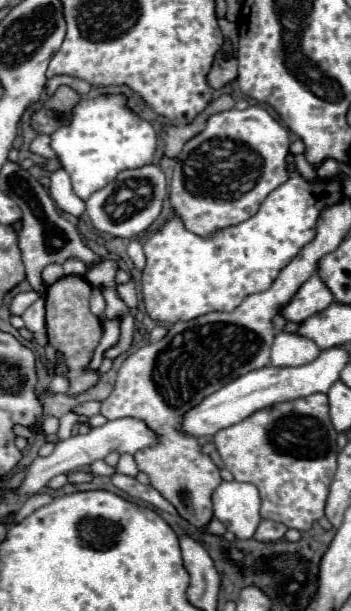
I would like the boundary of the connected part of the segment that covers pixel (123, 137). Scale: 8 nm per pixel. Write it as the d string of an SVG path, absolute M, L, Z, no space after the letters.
M105 96L79 102L73 110L71 124L51 134L51 148L57 152L63 170L71 176L75 194L87 200L121 170L151 164L157 148L157 134L149 122L141 120L125 106L123 96Z

